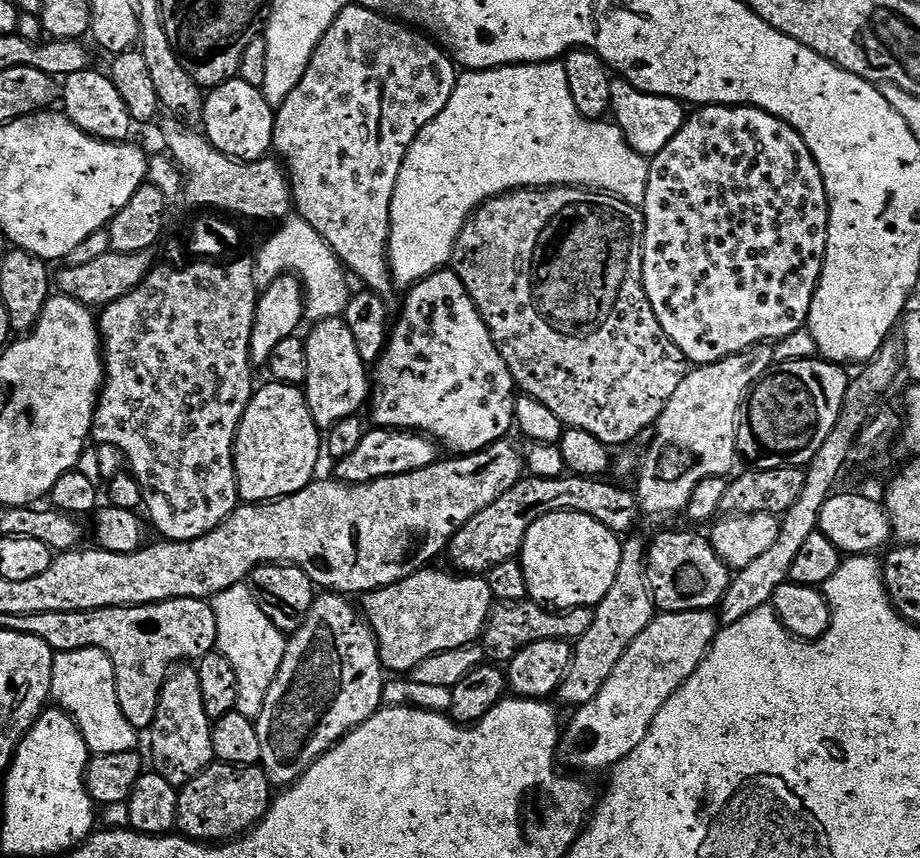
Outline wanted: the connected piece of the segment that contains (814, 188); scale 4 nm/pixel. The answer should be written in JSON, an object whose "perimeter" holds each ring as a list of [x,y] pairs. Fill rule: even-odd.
{"perimeter":[[[705,104],[697,107],[695,111],[687,117],[684,125],[674,135],[674,138],[668,141],[666,146],[662,147],[660,153],[651,157],[648,166],[646,198],[642,205],[642,211],[644,214],[644,289],[646,290],[646,298],[650,298],[650,306],[658,318],[662,330],[666,330],[670,342],[674,342],[674,346],[678,346],[678,350],[682,350],[682,354],[688,359],[689,365],[699,366],[701,364],[713,364],[722,358],[730,358],[742,350],[752,348],[756,344],[767,344],[786,338],[790,334],[801,331],[801,329],[807,325],[808,315],[810,314],[810,302],[814,302],[814,290],[820,281],[822,266],[826,258],[826,242],[828,241],[828,195],[826,194],[826,186],[824,185],[822,174],[818,170],[818,166],[814,162],[814,158],[810,154],[806,142],[786,122],[782,122],[777,116],[771,116],[768,112],[763,112],[760,108],[729,106],[727,104]]]}

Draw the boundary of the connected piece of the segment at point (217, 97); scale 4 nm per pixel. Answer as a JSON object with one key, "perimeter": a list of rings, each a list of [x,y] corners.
{"perimeter":[[[233,78],[224,84],[211,89],[204,98],[203,135],[222,154],[233,160],[262,160],[273,151],[272,135],[274,134],[273,105],[268,103],[263,91],[250,86],[246,81]]]}

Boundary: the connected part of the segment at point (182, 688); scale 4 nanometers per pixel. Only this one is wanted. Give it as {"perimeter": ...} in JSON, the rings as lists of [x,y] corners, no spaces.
{"perimeter":[[[177,667],[160,691],[158,710],[150,729],[151,767],[178,790],[198,778],[214,762],[212,726],[213,721],[206,714],[206,706],[202,706],[202,686],[198,682],[195,667]]]}

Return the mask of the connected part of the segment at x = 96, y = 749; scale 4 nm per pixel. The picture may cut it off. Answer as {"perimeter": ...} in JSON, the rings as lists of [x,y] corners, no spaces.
{"perimeter":[[[79,648],[53,655],[51,699],[71,716],[92,756],[122,754],[137,747],[138,730],[130,726],[130,722],[126,722],[126,714],[122,714],[114,666],[107,652],[101,648]]]}

